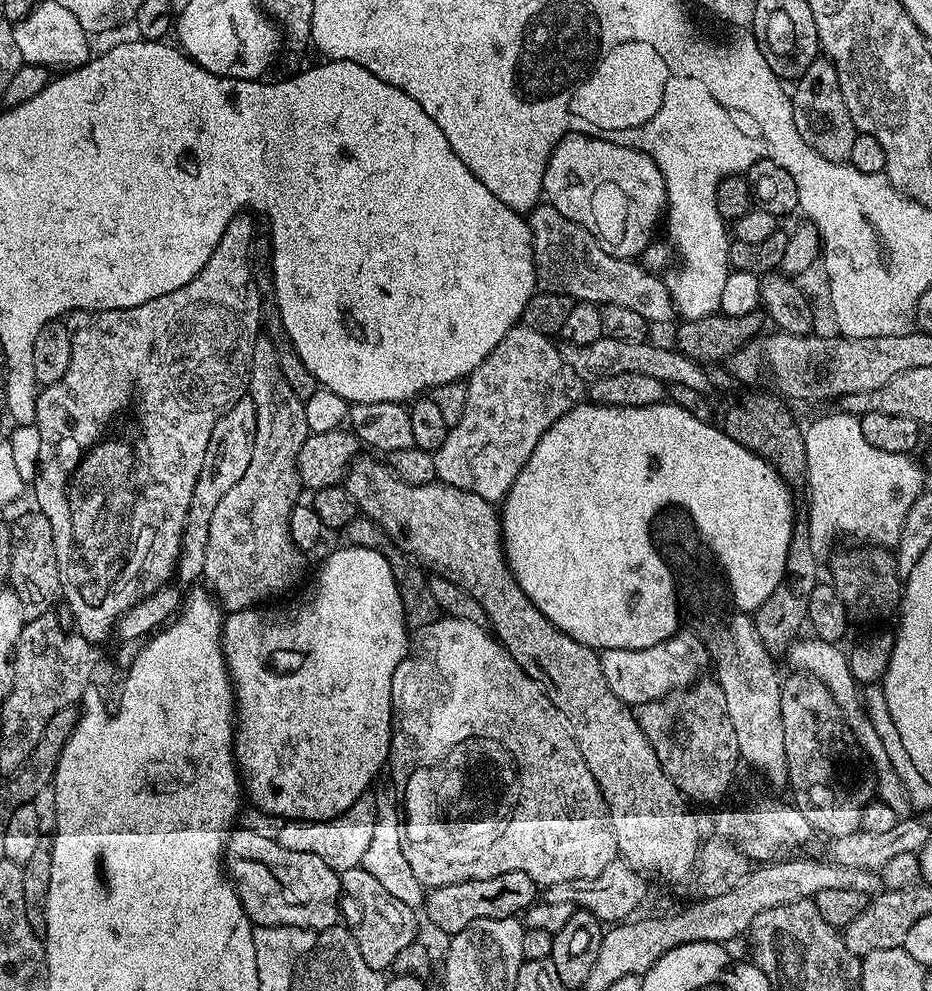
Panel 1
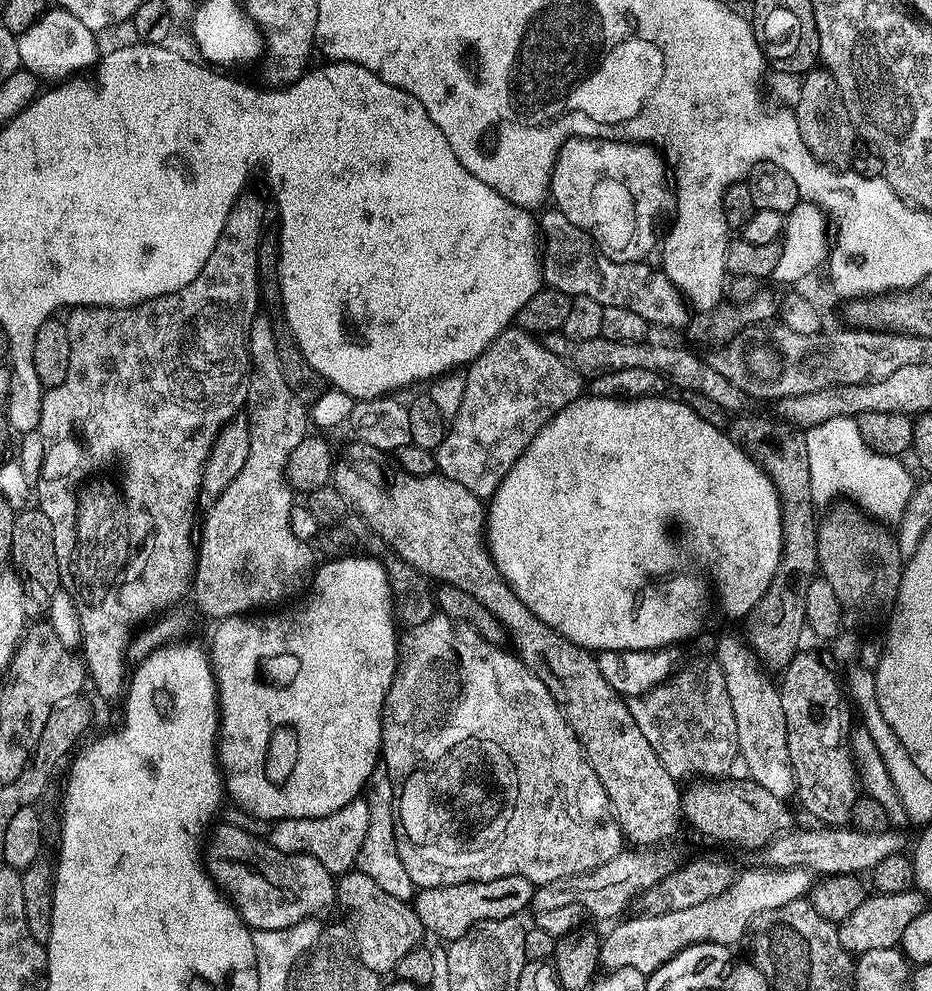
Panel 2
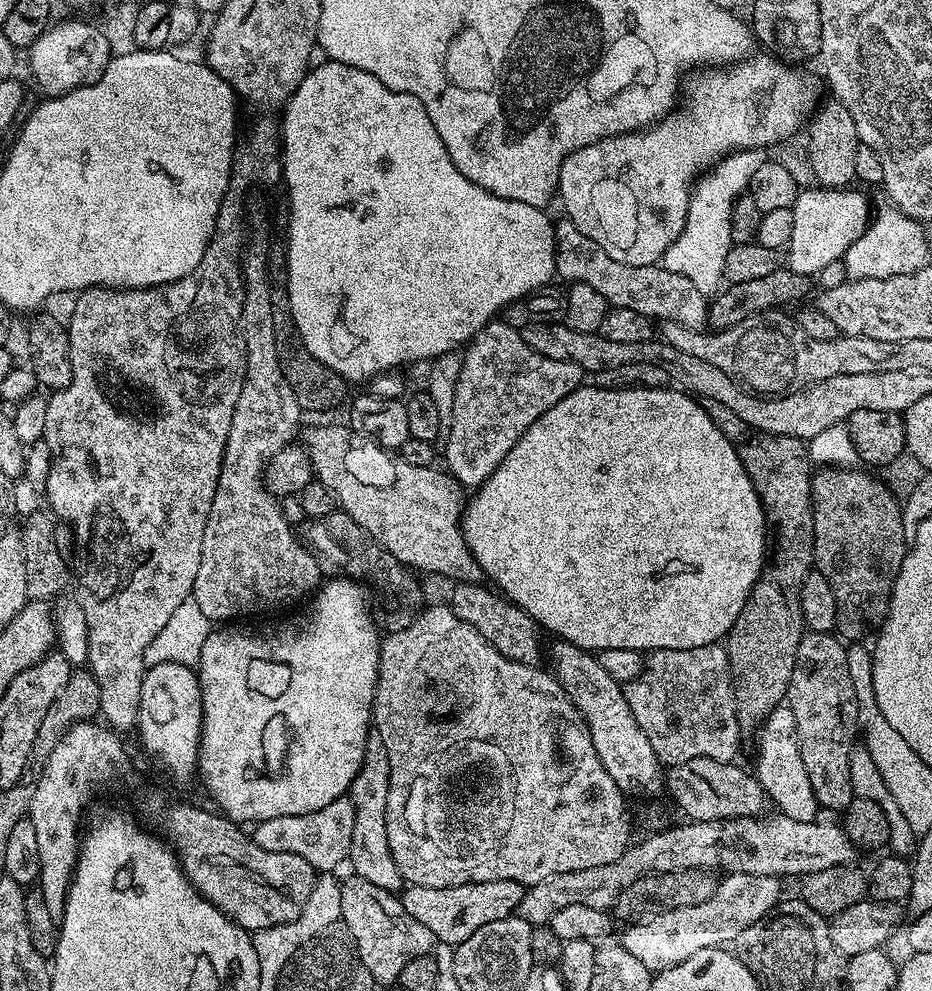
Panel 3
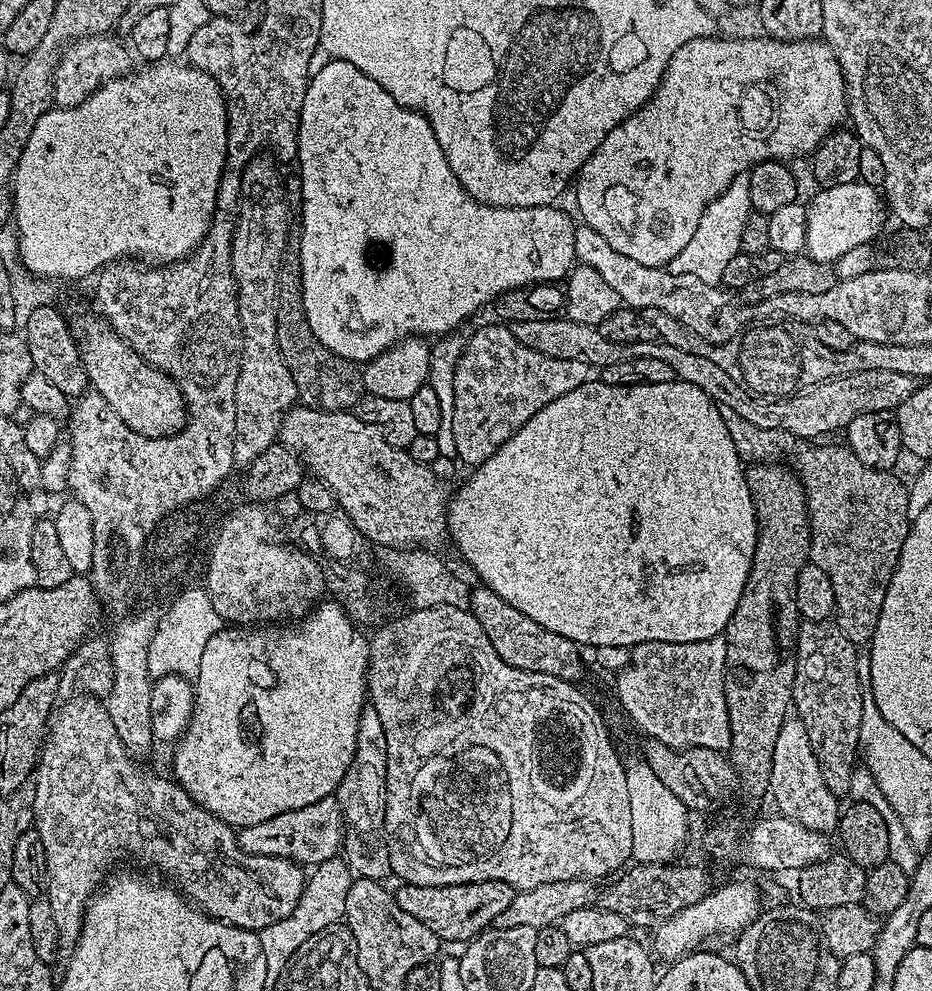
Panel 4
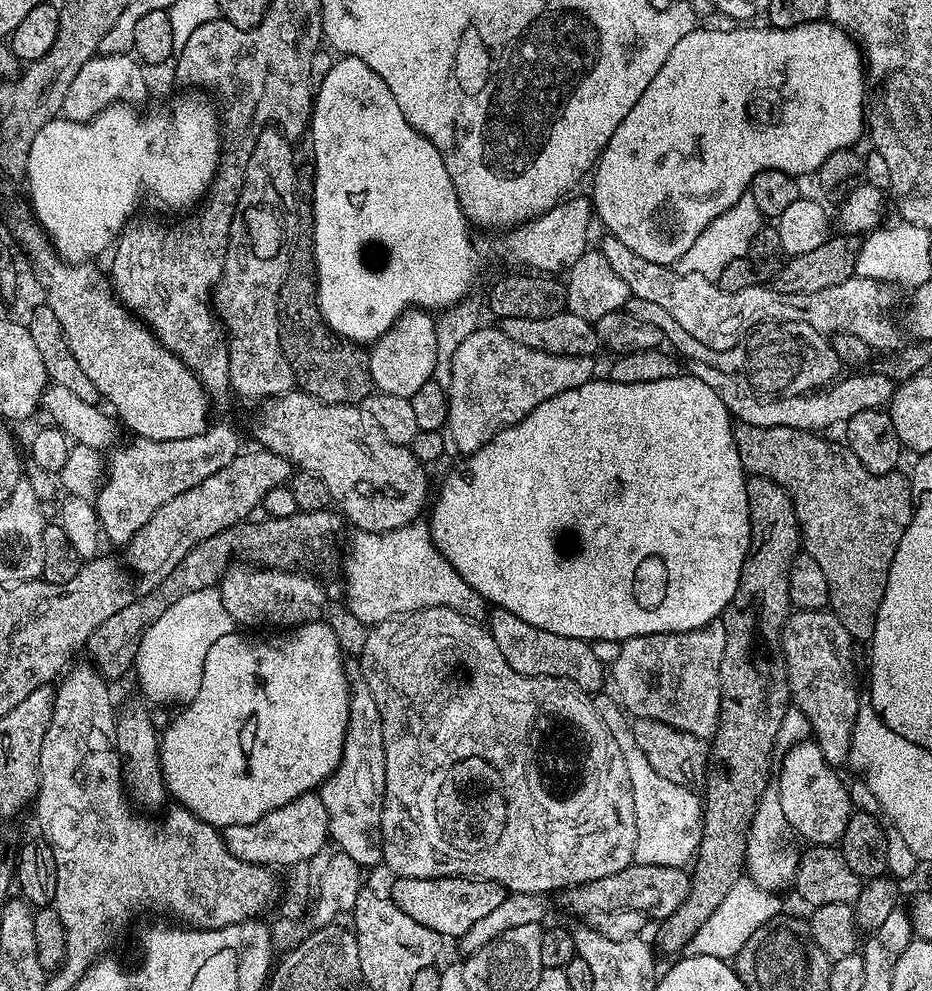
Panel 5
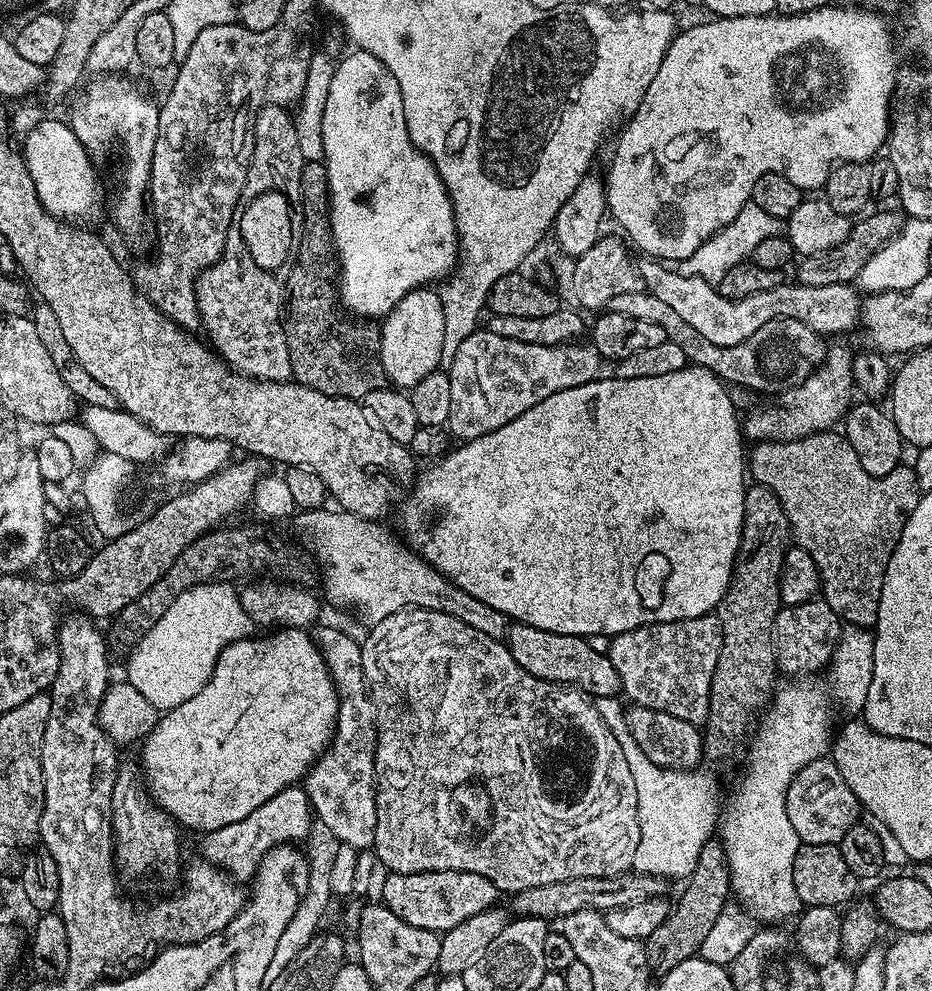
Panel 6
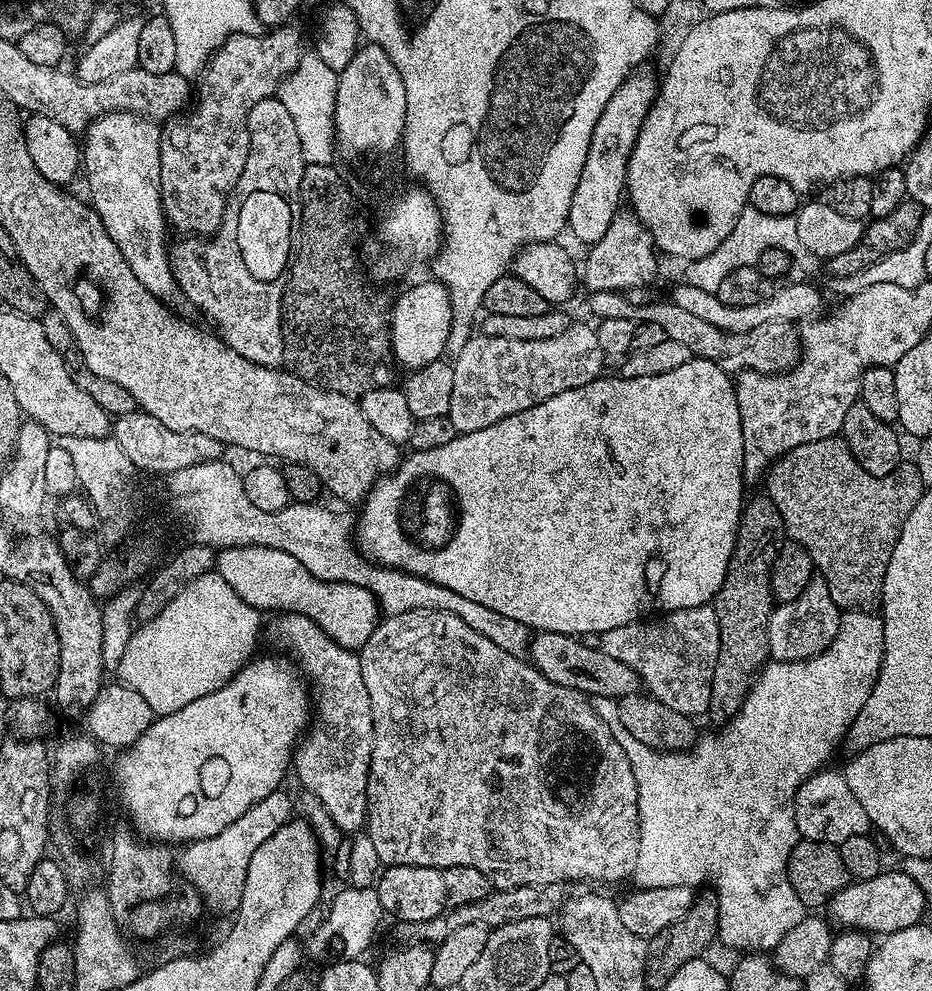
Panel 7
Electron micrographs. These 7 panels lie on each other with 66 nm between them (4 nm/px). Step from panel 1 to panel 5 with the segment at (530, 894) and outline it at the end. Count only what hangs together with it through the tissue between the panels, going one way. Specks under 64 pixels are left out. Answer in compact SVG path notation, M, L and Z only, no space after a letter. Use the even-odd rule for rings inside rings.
M405 876L391 881L390 898L398 906L414 918L414 922L422 922L422 926L430 926L442 938L459 938L479 922L491 914L497 906L502 906L506 889L493 880L478 880L471 876L439 876L438 878L406 878Z

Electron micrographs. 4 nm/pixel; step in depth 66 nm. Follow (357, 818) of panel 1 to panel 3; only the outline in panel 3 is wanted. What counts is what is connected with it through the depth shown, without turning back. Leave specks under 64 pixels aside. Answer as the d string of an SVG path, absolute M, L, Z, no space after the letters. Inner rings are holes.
M339 796L330 806L314 810L310 814L290 814L286 818L266 818L266 822L251 829L252 841L262 850L274 850L278 854L298 854L306 858L317 873L331 873L340 863L348 860L350 838L354 838L354 806L348 796Z

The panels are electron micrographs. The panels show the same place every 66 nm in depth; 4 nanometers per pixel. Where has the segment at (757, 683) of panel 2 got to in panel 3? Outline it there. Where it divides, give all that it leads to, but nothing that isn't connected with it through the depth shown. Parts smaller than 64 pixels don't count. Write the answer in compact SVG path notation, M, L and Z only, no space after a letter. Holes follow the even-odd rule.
M787 706L775 708L758 729L756 740L756 781L764 788L764 795L777 804L779 815L789 816L798 822L817 819L816 795L810 786L810 774L806 774L806 762L802 762L802 750L794 726L794 714Z

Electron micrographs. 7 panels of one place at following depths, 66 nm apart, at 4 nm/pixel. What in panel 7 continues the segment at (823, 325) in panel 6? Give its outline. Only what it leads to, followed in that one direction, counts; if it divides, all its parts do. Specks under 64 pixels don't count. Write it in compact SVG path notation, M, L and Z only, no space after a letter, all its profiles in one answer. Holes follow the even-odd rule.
M683 282L677 283L678 286L670 296L671 303L682 306L689 314L694 314L702 318L702 322L710 322L710 326L720 328L724 332L739 331L740 329L752 328L752 325L760 324L763 320L770 320L773 316L793 317L808 315L813 312L815 316L821 315L824 300L820 297L820 292L812 284L788 284L785 288L777 287L770 298L758 302L754 306L726 306L718 299L715 292L698 290L694 286Z

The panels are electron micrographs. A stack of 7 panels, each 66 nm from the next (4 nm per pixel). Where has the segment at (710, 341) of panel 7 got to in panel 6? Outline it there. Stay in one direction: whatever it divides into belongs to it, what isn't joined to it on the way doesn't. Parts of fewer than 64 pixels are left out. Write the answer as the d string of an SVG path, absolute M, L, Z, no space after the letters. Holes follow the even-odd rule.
M647 290L631 292L630 294L618 294L610 298L607 311L614 314L626 314L629 318L639 318L645 322L654 322L666 330L668 340L678 346L686 354L686 358L697 368L708 368L715 376L732 386L739 386L745 390L756 392L776 392L783 394L793 388L797 388L816 367L824 361L826 340L821 333L808 332L807 328L801 328L800 324L792 321L781 321L769 324L762 332L756 332L748 344L740 344L740 348L730 346L714 346L714 342L706 342L698 330L694 330L671 306L666 306L660 299L654 298Z

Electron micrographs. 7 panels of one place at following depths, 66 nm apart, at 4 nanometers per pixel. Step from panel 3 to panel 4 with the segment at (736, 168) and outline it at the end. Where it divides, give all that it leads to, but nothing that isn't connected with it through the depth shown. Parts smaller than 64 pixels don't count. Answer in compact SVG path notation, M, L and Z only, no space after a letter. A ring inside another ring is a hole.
M747 175L739 176L734 178L734 182L718 199L710 202L710 206L706 206L702 220L694 230L694 236L666 265L668 271L674 274L694 274L694 278L702 278L702 282L719 285L730 258L734 258L741 252L742 230L746 230L746 222L751 215L753 211L748 178Z

